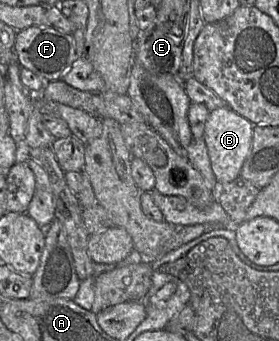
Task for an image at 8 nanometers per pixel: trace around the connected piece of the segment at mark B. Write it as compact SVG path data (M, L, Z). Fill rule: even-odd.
M229 106L210 111L205 123L203 138L210 157L211 167L218 183L228 183L240 176L242 166L250 154L254 124Z

